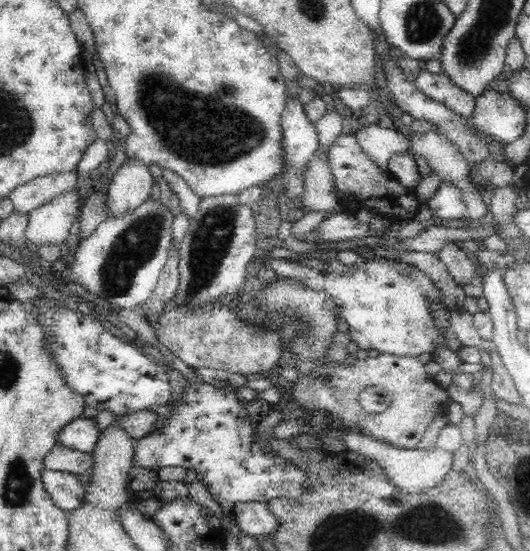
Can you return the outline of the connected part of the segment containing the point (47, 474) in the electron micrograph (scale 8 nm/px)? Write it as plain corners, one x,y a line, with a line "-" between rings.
41,469
40,479
53,504
66,513
77,509
83,500
83,485
75,473

